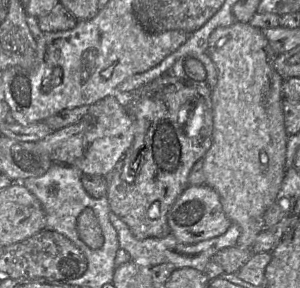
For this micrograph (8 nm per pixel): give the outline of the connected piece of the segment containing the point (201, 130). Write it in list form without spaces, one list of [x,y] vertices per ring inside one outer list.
[[[169,72],[128,96],[119,96],[135,123],[134,141],[107,179],[111,211],[128,225],[138,240],[163,238],[171,231],[167,214],[188,187],[188,176],[212,144],[211,91],[185,83]]]

